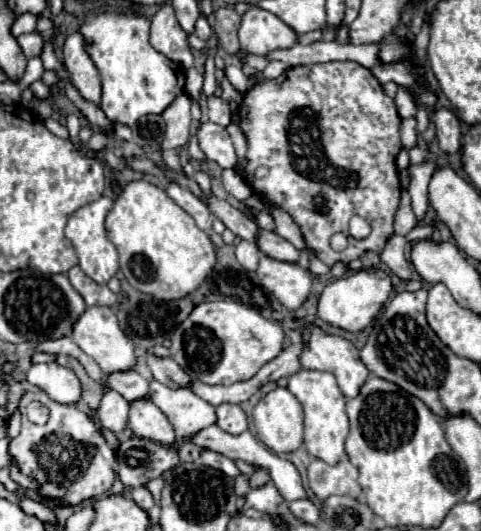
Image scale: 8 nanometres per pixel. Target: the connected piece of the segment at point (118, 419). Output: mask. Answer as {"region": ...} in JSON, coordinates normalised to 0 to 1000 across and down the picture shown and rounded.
{"region":[[[225,734],[212,746],[212,757],[204,765],[204,791],[216,810],[229,810],[237,817],[249,817],[262,806],[270,761],[237,734]]]}

